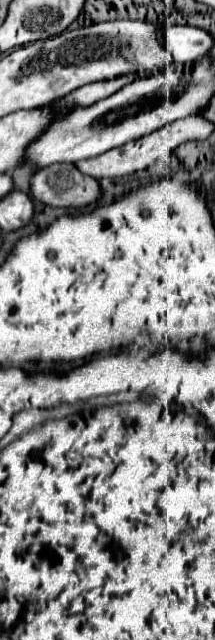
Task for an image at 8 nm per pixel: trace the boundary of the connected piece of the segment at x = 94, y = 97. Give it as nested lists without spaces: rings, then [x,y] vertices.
[[[125,75],[123,79],[115,79],[115,81],[107,81],[107,83],[91,83],[91,85],[87,85],[87,87],[81,87],[79,91],[73,91],[67,99],[79,99],[79,103],[83,103],[83,105],[87,107],[87,105],[97,103],[97,101],[103,99],[103,97],[113,95],[113,93],[119,91],[123,85],[133,83],[135,79],[143,79],[143,77],[147,77],[147,75],[133,75],[133,77]]]

